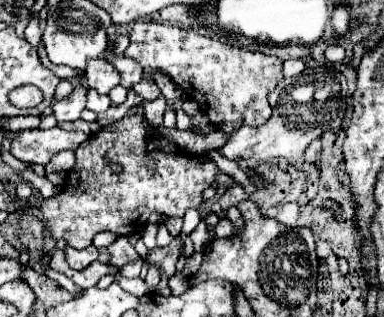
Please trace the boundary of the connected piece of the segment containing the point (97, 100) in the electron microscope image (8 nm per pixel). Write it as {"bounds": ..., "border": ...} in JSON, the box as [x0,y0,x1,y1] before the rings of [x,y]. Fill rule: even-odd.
{"bounds":[86,88,112,114],"border":[[[94,88],[88,90],[88,102],[86,102],[86,108],[88,108],[88,110],[94,110],[96,114],[100,114],[100,112],[108,110],[110,104],[112,104],[112,102],[110,102],[110,96],[98,94]]]}

